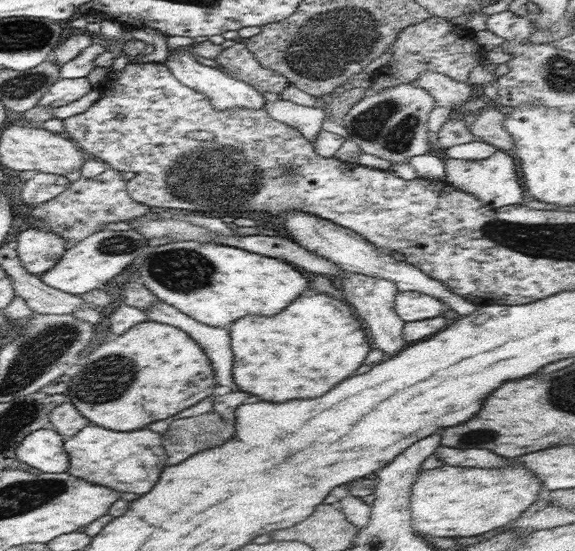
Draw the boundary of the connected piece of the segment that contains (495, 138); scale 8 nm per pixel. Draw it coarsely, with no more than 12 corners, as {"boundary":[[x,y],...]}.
{"boundary":[[484,108],[469,125],[477,140],[512,150],[505,129],[506,110]]}

